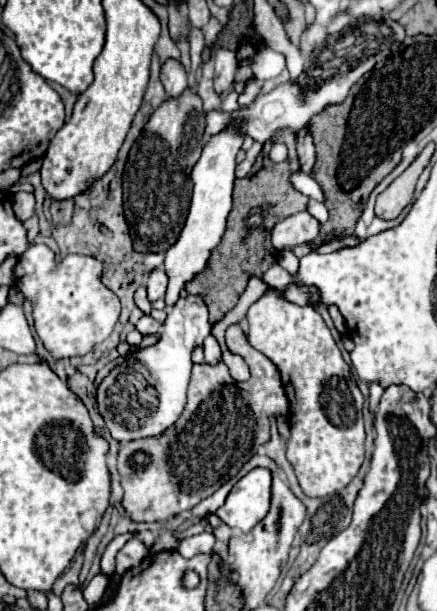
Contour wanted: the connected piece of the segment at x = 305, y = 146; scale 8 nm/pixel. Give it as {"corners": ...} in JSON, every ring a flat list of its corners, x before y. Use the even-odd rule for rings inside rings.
{"corners":[[302,129,298,135,298,159,300,159,302,171,310,175,314,161,316,161,316,155,314,155,314,143,312,143,308,129]]}

